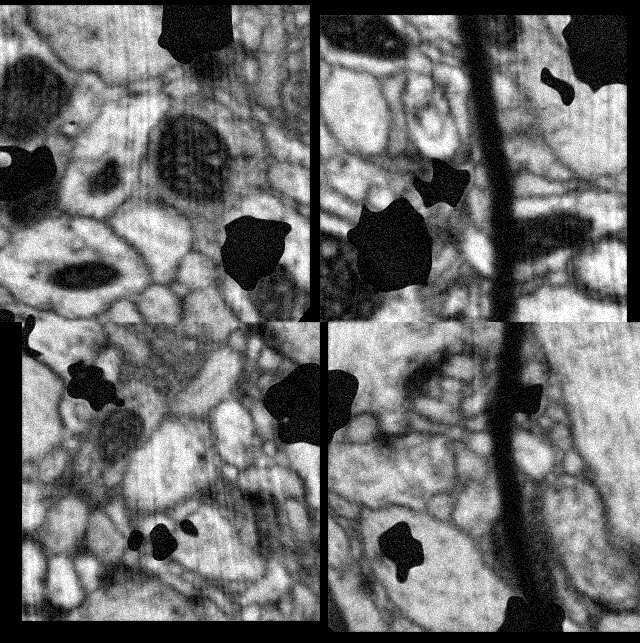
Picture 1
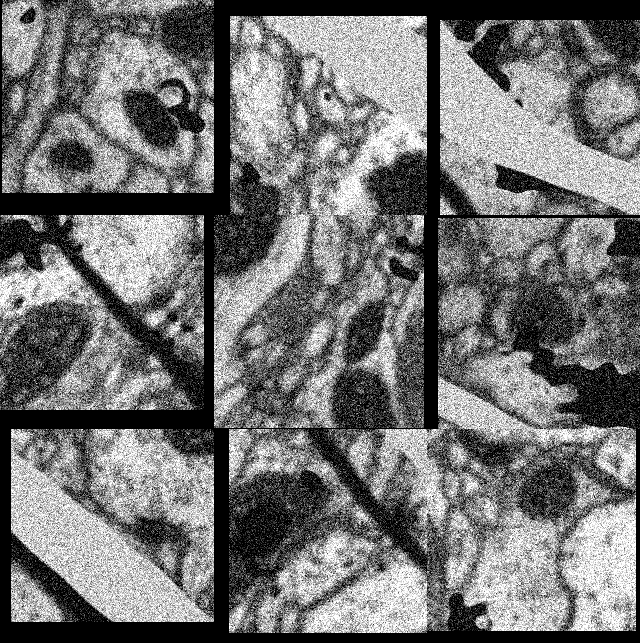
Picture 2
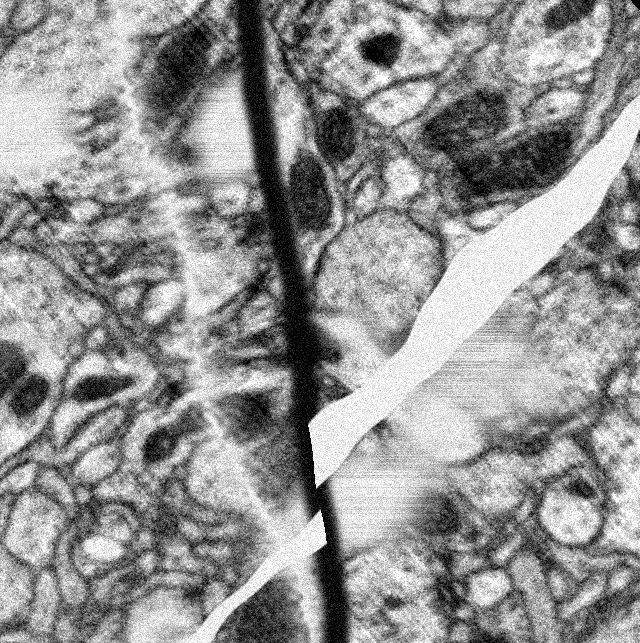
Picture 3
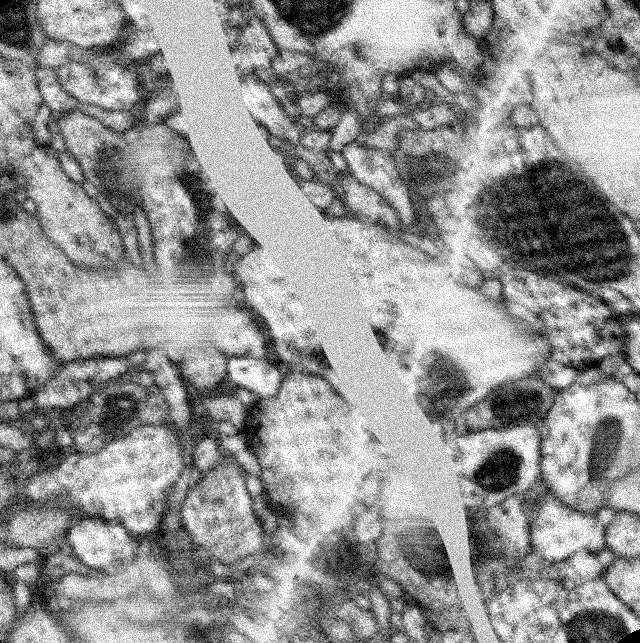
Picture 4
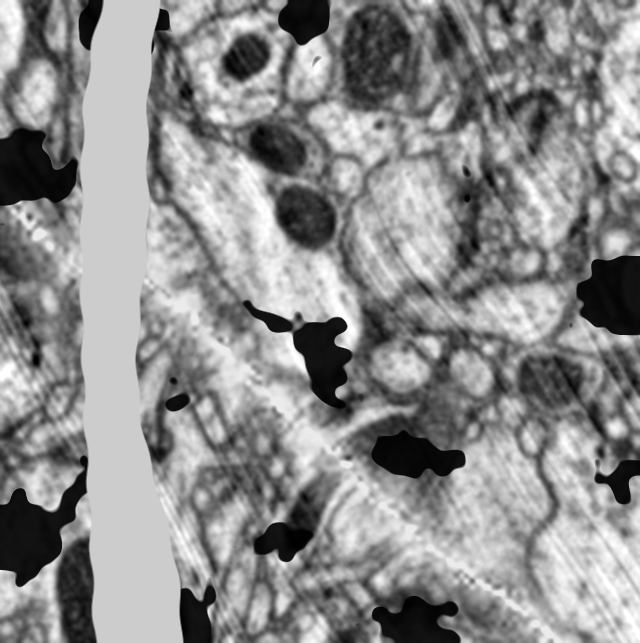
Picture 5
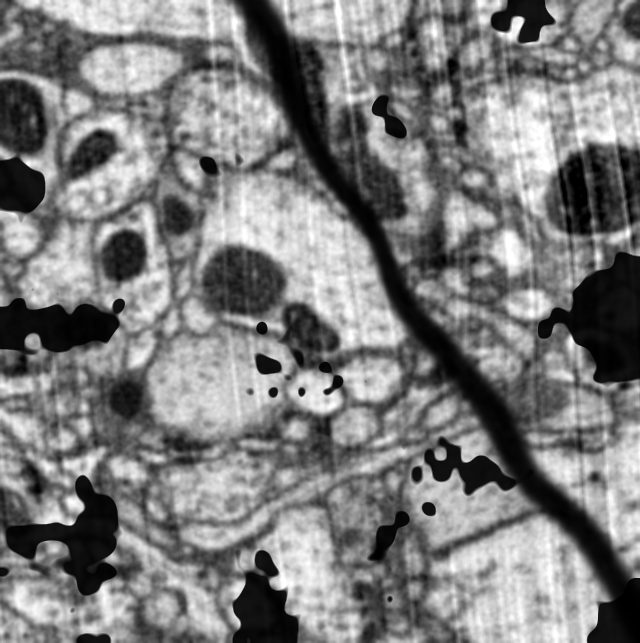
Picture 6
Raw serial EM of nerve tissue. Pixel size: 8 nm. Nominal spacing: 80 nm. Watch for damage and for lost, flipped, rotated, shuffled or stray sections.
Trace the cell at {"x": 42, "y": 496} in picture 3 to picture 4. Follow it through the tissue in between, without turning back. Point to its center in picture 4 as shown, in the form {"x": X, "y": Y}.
{"x": 67, "y": 11}

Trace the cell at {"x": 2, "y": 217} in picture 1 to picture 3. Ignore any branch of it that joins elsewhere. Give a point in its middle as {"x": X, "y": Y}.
{"x": 340, "y": 129}

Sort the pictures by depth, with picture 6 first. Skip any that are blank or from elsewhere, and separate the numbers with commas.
6, 4, 1, 2, 5, 3

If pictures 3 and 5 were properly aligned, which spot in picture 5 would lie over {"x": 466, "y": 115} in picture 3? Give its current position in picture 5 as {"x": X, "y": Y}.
{"x": 366, "y": 48}

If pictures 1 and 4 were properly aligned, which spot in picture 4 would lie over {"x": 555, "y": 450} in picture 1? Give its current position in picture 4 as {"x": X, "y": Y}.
{"x": 477, "y": 268}

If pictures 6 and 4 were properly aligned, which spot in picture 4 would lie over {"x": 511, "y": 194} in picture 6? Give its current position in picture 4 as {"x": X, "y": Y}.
{"x": 351, "y": 54}

